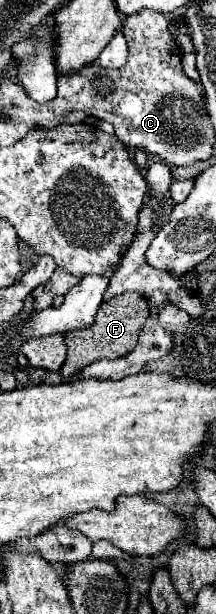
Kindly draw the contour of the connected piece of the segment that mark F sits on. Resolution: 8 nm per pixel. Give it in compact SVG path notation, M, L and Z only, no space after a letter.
M127 292L115 296L111 302L103 304L99 308L99 314L95 316L95 322L85 329L69 331L64 334L65 344L67 344L67 360L61 366L61 376L69 380L69 376L81 372L85 366L97 362L97 360L115 360L125 354L129 354L139 340L139 334L145 326L145 320L149 316L147 302L141 294Z

